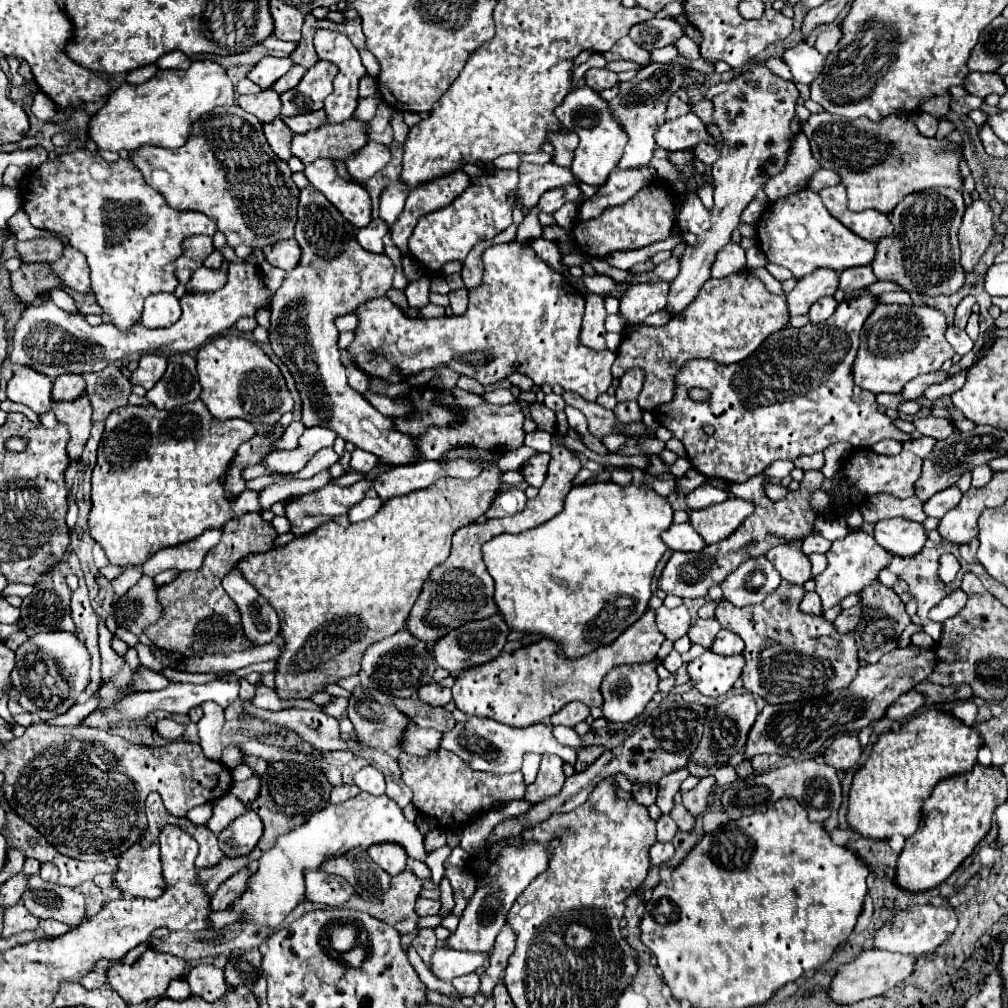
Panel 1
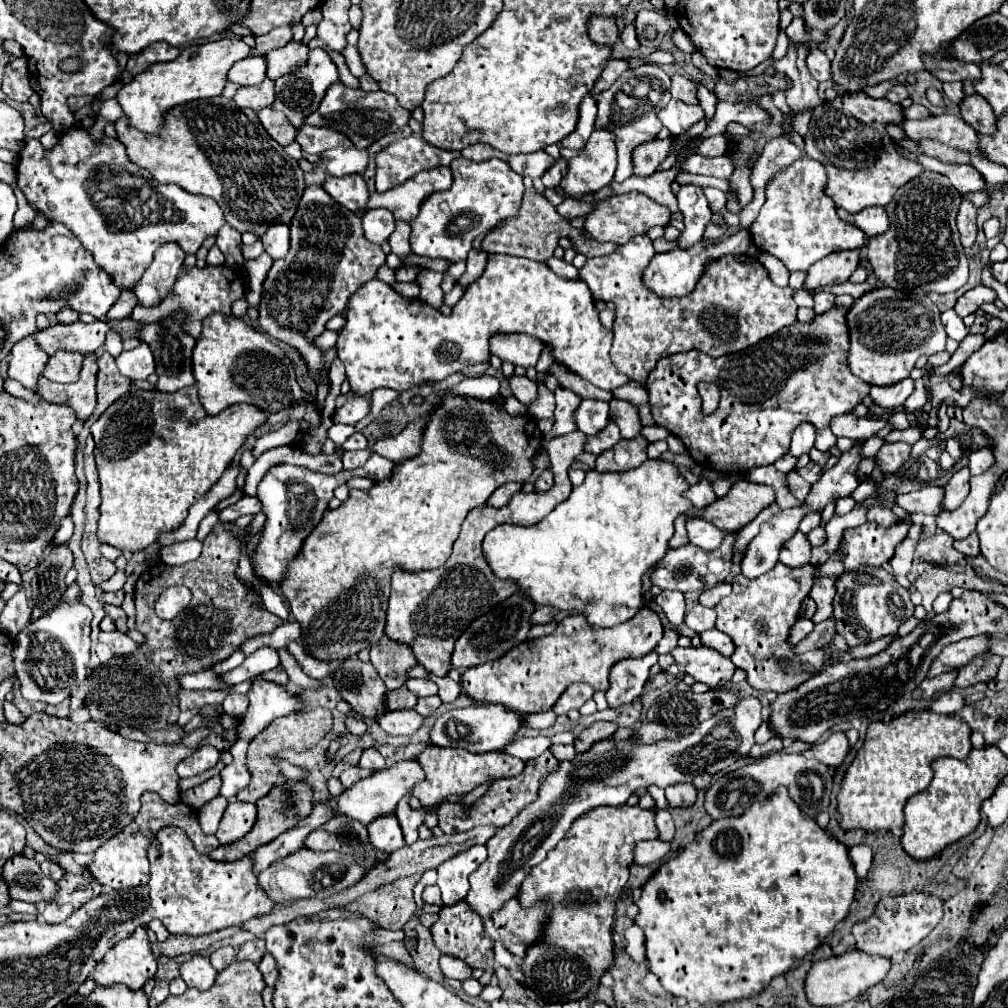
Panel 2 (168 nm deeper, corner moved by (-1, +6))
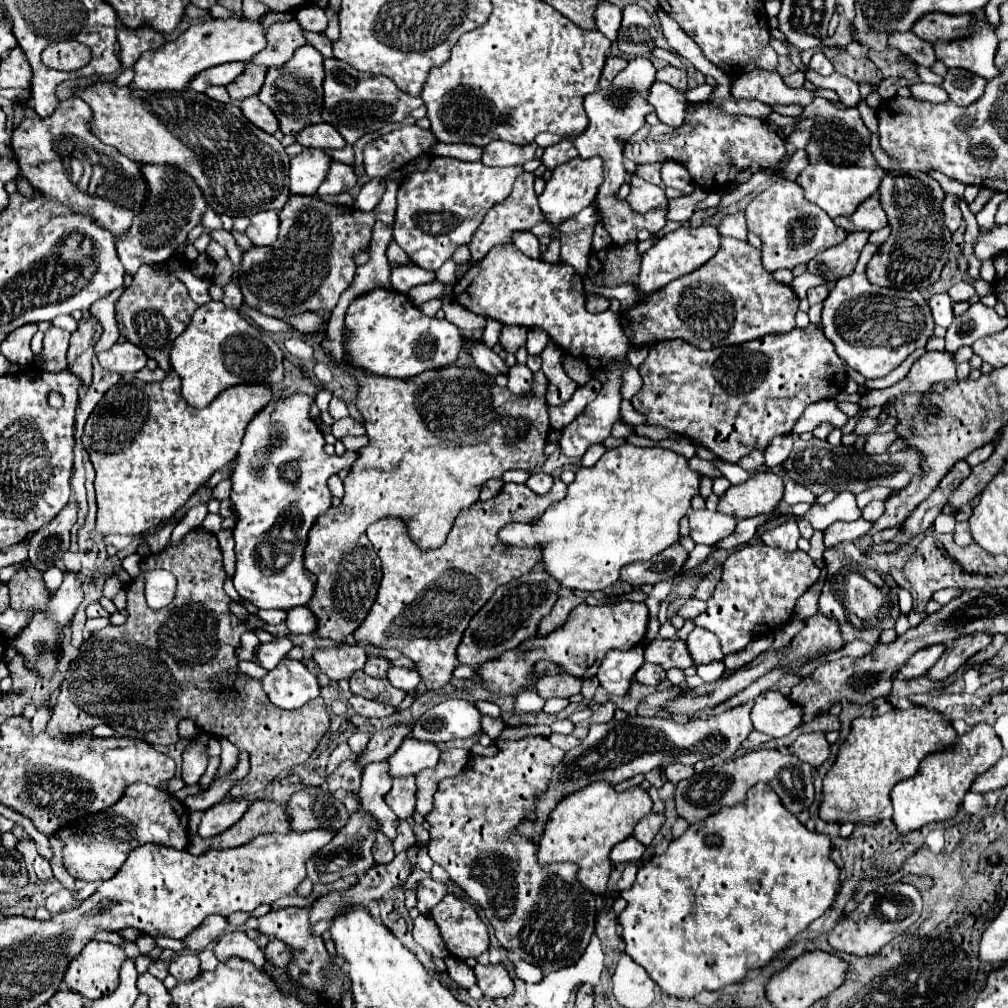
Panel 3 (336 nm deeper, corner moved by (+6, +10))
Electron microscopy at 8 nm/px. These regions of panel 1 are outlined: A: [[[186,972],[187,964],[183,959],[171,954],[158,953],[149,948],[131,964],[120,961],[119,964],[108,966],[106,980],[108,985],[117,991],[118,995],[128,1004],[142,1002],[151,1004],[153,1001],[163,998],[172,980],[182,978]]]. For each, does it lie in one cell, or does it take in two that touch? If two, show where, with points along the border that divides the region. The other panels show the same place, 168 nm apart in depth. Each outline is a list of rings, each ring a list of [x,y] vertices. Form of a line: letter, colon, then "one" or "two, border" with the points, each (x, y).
A: one

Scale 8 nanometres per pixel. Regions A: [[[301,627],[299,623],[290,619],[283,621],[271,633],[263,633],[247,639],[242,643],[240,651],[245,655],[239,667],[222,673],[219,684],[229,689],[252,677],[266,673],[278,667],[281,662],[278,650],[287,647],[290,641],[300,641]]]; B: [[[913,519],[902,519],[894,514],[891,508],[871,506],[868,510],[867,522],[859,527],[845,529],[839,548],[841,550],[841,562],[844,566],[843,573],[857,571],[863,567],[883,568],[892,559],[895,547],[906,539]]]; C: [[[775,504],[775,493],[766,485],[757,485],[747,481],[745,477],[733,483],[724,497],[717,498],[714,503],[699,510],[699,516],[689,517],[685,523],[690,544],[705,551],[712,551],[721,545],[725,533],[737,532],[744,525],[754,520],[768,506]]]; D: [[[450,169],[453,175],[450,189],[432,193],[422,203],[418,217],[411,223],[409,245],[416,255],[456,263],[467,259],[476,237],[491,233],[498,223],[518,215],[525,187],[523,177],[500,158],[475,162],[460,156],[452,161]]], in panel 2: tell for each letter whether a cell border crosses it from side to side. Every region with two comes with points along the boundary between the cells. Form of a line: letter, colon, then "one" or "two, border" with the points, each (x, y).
A: two, border (276, 652), (272, 648), (262, 646), (245, 656)
B: two, border (901, 520), (891, 527), (882, 527), (879, 524), (867, 522)
C: two, border (698, 516), (710, 521), (725, 532)
D: one

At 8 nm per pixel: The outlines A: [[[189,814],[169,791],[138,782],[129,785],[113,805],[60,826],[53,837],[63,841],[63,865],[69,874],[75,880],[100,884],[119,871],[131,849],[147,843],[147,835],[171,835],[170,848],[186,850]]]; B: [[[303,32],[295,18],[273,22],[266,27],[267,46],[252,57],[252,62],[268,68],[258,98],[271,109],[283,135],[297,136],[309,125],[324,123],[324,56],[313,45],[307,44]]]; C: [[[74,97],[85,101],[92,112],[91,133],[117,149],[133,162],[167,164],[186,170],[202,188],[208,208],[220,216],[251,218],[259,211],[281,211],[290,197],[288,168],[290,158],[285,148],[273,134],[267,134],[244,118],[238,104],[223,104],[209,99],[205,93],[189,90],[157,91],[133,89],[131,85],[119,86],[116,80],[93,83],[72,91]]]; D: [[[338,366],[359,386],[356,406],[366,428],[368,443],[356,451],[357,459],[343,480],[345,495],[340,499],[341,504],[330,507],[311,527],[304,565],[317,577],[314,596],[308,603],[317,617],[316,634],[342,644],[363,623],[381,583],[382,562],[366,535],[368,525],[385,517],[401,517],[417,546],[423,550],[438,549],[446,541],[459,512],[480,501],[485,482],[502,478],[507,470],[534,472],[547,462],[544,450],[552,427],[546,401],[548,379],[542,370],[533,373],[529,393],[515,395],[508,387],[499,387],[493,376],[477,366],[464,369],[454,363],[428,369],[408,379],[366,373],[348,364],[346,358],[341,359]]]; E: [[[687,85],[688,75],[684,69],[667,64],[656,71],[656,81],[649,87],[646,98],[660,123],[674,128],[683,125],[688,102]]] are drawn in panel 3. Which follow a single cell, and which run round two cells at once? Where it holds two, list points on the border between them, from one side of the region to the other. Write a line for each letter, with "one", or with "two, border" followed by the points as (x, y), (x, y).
A: one
B: two, border (306, 44), (301, 44), (283, 64), (268, 68)
C: one
D: one
E: two, border (656, 80), (668, 82), (685, 92)

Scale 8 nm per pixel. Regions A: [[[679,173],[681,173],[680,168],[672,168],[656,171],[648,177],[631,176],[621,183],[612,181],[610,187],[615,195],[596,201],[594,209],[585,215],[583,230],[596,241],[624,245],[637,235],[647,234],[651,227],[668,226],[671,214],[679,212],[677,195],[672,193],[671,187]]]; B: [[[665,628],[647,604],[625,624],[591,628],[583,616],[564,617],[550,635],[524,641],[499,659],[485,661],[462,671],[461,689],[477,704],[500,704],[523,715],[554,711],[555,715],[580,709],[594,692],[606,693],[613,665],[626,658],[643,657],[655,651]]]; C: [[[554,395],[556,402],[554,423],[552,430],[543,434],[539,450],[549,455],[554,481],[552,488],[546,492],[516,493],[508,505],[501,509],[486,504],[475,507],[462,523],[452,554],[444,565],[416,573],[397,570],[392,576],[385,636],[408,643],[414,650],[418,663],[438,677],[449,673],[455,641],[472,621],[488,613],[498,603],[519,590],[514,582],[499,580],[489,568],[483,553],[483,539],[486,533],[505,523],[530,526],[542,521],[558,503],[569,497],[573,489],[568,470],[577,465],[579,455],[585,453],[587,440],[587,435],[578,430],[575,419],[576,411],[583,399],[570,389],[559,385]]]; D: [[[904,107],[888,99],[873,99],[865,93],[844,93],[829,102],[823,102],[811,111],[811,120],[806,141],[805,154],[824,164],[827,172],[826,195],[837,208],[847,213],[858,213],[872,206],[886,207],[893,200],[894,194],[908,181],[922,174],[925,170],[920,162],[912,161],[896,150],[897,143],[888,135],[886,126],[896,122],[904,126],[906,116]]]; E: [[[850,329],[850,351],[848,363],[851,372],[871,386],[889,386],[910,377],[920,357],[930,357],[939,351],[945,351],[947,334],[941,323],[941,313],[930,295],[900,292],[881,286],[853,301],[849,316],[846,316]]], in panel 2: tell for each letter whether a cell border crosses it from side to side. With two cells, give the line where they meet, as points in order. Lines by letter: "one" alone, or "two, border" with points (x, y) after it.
A: two, border (615, 195), (627, 192), (641, 192), (655, 202), (665, 206), (671, 213)
B: two, border (595, 691), (586, 683), (573, 683), (557, 699), (552, 709)
C: two, border (578, 431), (574, 430), (554, 436), (547, 444), (544, 449), (545, 451)
D: one
E: one

